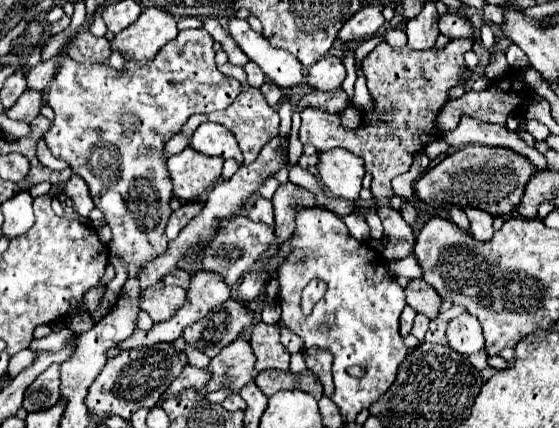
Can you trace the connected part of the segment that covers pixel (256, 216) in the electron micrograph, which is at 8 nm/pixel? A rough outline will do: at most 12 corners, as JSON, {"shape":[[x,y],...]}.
{"shape":[[258,198],[256,206],[246,212],[254,222],[274,226],[272,202]]}

